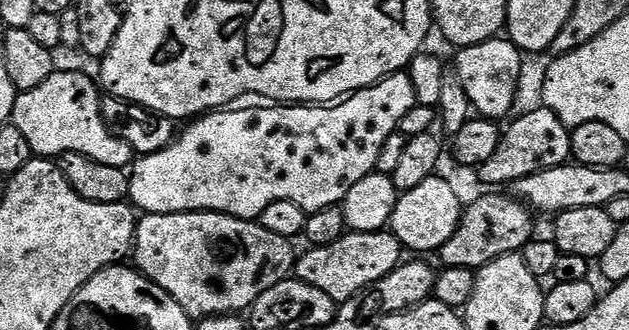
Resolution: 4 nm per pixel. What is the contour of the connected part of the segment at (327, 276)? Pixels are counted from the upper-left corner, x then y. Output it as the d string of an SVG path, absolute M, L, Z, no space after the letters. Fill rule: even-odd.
M389 230L380 231L355 231L340 237L340 241L332 241L332 245L323 247L310 247L306 252L297 256L294 264L293 274L300 281L312 285L316 289L328 293L334 303L343 303L352 298L356 293L360 293L366 287L371 287L380 277L388 277L392 269L396 269L398 264L403 262L404 248L401 241Z

